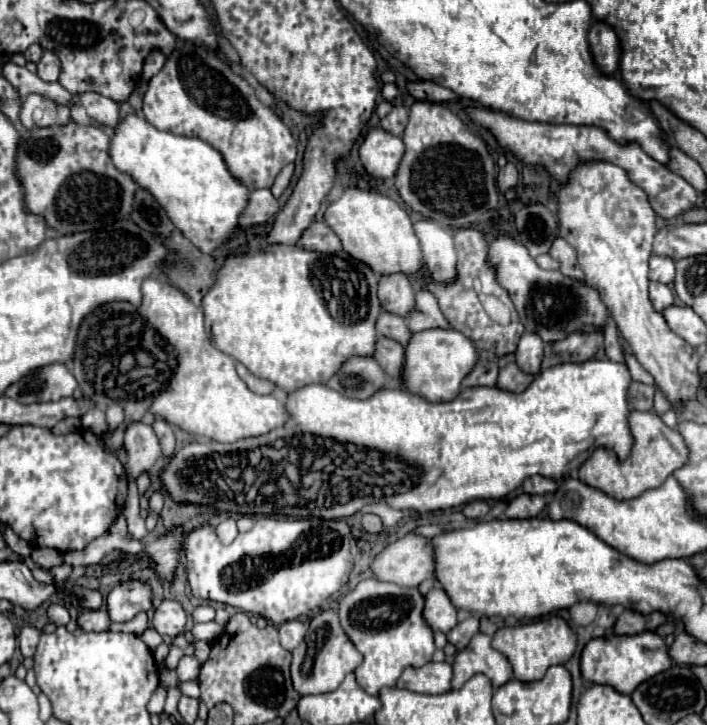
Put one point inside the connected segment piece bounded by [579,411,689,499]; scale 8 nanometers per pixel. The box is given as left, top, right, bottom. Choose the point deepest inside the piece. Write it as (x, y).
(658, 451)

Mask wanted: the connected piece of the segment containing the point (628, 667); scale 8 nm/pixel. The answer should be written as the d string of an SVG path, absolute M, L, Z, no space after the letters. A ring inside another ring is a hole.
M643 631L637 635L607 635L607 637L597 637L591 639L583 653L581 653L581 675L589 683L601 683L601 685L611 685L619 693L631 695L645 679L651 679L653 675L667 671L671 667L669 659L669 649L663 641L653 631Z

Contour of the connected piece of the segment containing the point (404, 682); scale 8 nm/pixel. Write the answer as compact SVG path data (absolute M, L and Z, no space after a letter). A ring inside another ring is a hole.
M427 663L419 669L405 669L401 679L397 681L397 687L405 687L415 693L447 693L451 689L453 679L453 667L443 663Z

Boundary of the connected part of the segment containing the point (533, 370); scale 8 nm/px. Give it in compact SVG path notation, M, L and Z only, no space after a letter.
M525 333L519 341L517 347L517 365L521 367L521 371L525 371L527 375L539 375L541 373L541 361L543 361L543 341L539 335L533 333Z

